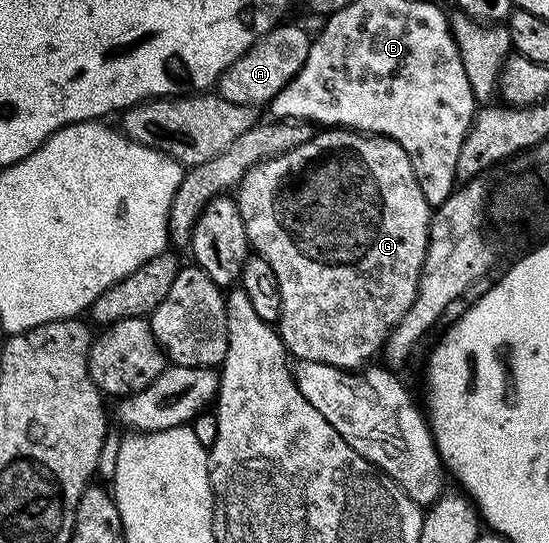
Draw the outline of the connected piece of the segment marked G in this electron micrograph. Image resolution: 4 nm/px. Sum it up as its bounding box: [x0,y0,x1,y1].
[235,128,431,370]

